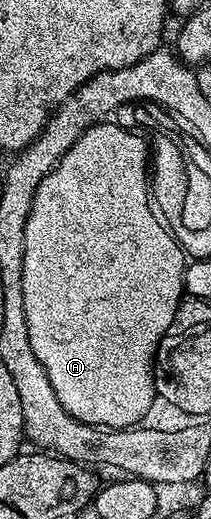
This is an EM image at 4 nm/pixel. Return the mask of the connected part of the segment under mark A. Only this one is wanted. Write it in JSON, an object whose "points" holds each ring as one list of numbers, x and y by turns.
{"points":[[111,122,96,124,94,128,89,128,81,135,79,142,75,142,75,146,71,146,71,150,67,150,61,161,45,175,43,182,39,182,39,189,32,199,27,226,23,230,23,306,26,311,31,350,43,365,43,370,47,371,47,378,55,390,56,400,63,406,63,410,67,410,67,414,71,414,76,420,100,426,105,430,140,425,144,421,141,419,152,410,153,400,155,401,153,366,157,358,157,348,161,345,162,338,174,327,173,319,177,316,181,296,183,297,186,291,186,253,171,231,163,234,163,222,155,213,151,194,139,192,139,188,145,188,144,166,145,150,141,140,117,131]]}

